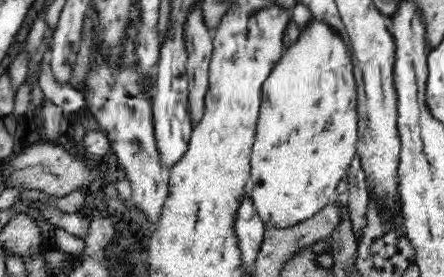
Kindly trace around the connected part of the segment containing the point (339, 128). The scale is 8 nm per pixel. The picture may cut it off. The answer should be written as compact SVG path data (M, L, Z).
M310 18L307 24L299 27L294 45L284 48L282 57L262 84L248 179L252 202L262 220L274 221L282 228L290 227L312 217L326 204L342 199L338 197L336 187L346 178L348 168L357 155L357 89L354 63L344 38L326 22Z

